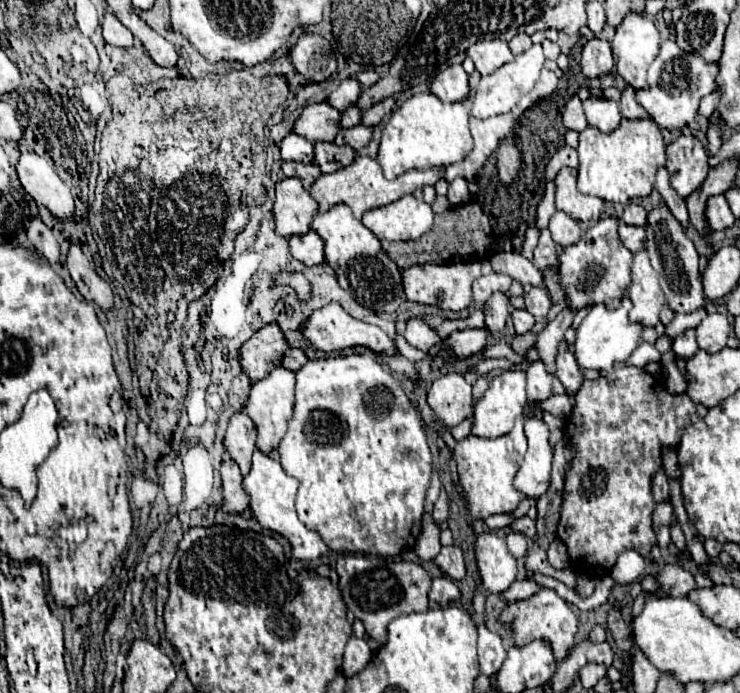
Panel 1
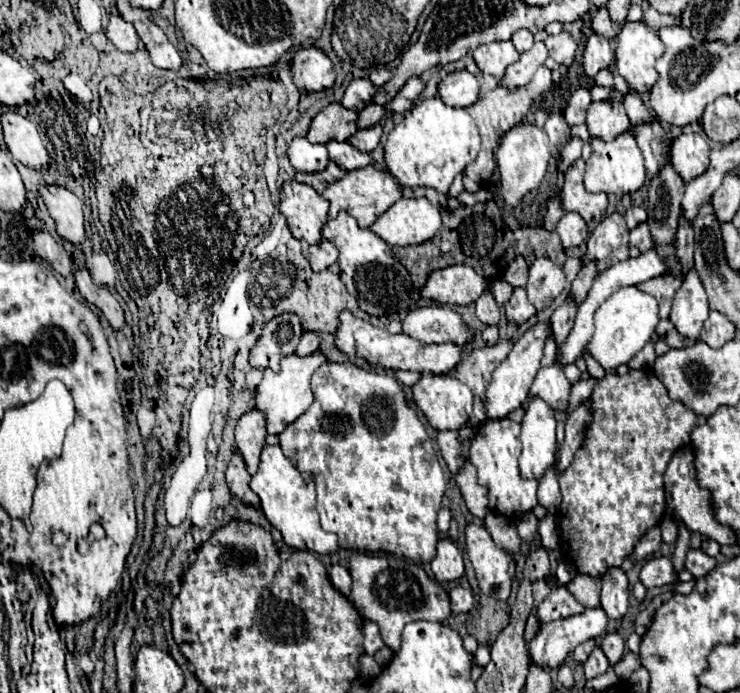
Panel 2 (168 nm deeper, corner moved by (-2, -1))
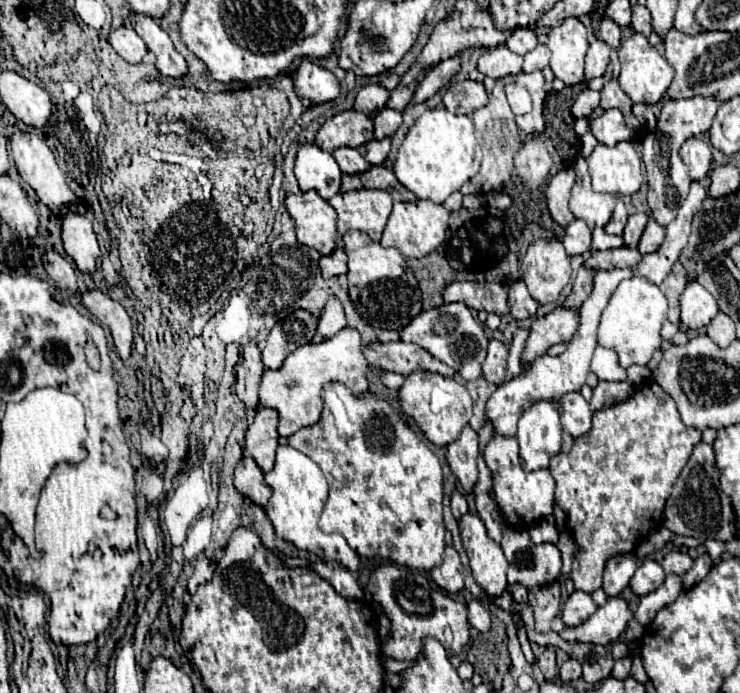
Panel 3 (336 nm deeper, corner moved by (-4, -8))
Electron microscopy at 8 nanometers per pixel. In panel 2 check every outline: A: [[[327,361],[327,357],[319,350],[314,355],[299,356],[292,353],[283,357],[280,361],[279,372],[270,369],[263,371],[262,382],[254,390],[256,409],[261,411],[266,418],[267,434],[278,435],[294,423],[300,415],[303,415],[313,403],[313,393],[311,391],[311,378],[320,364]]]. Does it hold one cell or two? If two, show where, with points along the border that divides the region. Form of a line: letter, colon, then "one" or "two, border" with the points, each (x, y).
A: one

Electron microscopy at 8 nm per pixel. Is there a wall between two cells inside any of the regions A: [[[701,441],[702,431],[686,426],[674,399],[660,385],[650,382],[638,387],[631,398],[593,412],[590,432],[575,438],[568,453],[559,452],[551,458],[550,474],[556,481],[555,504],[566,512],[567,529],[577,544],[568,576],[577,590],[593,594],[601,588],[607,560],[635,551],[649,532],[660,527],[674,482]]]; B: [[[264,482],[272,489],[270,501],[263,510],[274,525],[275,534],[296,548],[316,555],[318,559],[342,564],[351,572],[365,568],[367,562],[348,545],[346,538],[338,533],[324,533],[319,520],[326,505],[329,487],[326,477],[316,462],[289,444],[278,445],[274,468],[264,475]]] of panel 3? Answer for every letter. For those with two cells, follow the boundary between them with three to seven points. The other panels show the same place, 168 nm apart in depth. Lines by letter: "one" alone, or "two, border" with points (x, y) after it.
A: one
B: one

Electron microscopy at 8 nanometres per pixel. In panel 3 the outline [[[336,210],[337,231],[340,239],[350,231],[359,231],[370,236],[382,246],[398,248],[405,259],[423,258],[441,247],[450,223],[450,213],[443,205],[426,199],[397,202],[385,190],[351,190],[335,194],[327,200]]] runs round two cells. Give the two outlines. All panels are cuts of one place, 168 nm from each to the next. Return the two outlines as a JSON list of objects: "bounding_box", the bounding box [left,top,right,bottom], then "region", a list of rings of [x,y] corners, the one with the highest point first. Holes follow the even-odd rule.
[{"bounding_box":[327,190,393,242],"region":[[[351,190],[327,200],[336,210],[340,239],[350,231],[359,231],[379,242],[393,210],[393,198],[385,190]]]},{"bounding_box":[380,199,450,259],"region":[[[426,199],[413,201],[393,201],[393,210],[388,217],[380,243],[385,247],[398,248],[405,259],[423,258],[441,247],[450,223],[450,213],[443,205]]]}]

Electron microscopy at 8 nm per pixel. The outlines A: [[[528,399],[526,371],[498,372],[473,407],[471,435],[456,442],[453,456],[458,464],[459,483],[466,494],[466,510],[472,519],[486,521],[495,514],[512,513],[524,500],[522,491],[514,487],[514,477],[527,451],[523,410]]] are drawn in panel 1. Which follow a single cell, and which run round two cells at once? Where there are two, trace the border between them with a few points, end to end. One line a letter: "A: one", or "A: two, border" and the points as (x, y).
A: two, border (523, 415), (520, 415), (514, 421), (509, 431), (496, 437), (471, 435)

